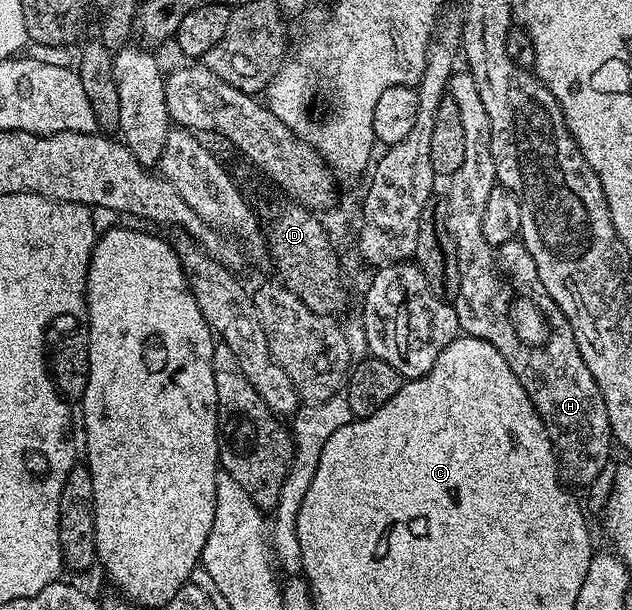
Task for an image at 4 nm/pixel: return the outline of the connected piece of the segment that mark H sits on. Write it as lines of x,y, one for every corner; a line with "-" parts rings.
457,70
448,80
448,96
458,106
458,115
462,121
466,155
462,157
462,166
447,177
448,192
446,203
448,213
443,227
447,239
456,248
458,254
458,294
454,307
458,314
461,333
482,338
506,358
506,366
514,370
518,382
522,382
522,390
530,398
534,410
542,418
546,426
546,434
550,438
552,448
556,451
556,460
560,464
560,475
565,485
592,484
604,472
608,459
612,456
614,441
610,418
606,414
606,402
598,390
598,382
594,382
594,374
586,366
582,354
578,350
578,342
574,338
574,330
570,330
570,322
566,314
546,294
546,286
538,278
538,270
534,266
534,258
523,250
500,250
495,256
494,246
486,242
486,234
482,234
482,214
486,211
490,190
498,186
496,167
494,166
494,150
490,146
490,114
486,114
486,105
478,94
478,82
466,70

